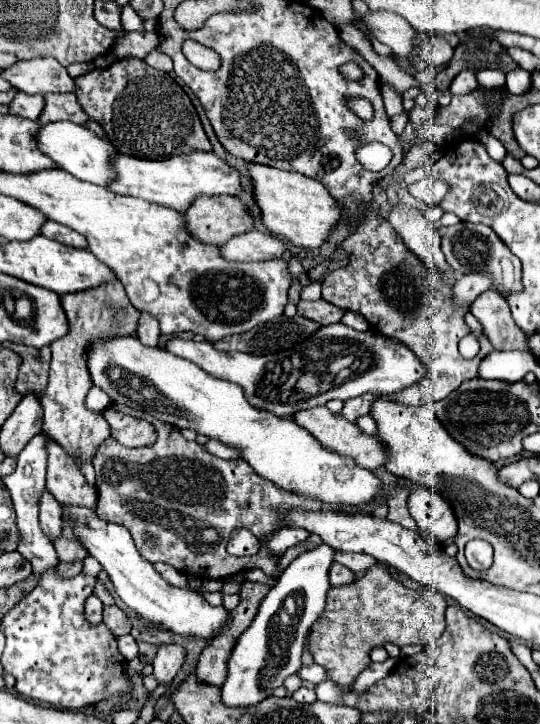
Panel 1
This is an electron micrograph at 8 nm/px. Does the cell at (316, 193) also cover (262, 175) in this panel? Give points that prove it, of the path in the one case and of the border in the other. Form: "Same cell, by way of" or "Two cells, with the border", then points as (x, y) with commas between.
Same cell, by way of (297, 190), (267, 186)

